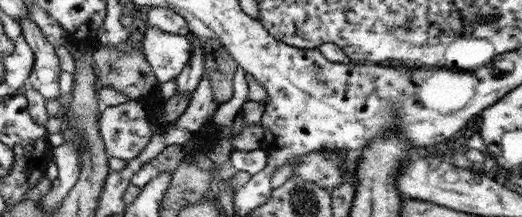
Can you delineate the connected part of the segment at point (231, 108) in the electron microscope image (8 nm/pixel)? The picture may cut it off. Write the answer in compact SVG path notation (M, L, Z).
M239 66L235 70L233 78L233 95L231 99L218 106L213 115L213 122L217 126L233 128L234 119L248 100L248 84L245 80L246 71Z

